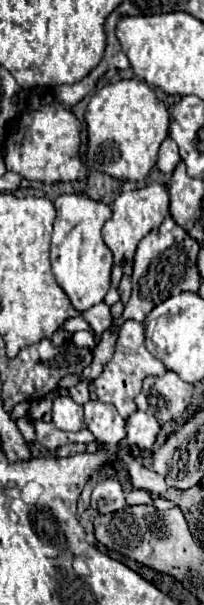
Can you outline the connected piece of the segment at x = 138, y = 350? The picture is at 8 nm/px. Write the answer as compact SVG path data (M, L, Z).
M126 320L124 326L120 328L120 334L118 334L118 344L116 344L114 358L108 362L104 372L94 380L98 400L114 404L116 410L120 412L120 416L128 418L132 412L136 412L134 398L142 388L142 380L146 376L160 376L160 374L166 374L166 368L158 358L154 358L146 350L146 346L144 346L144 326L140 322Z

